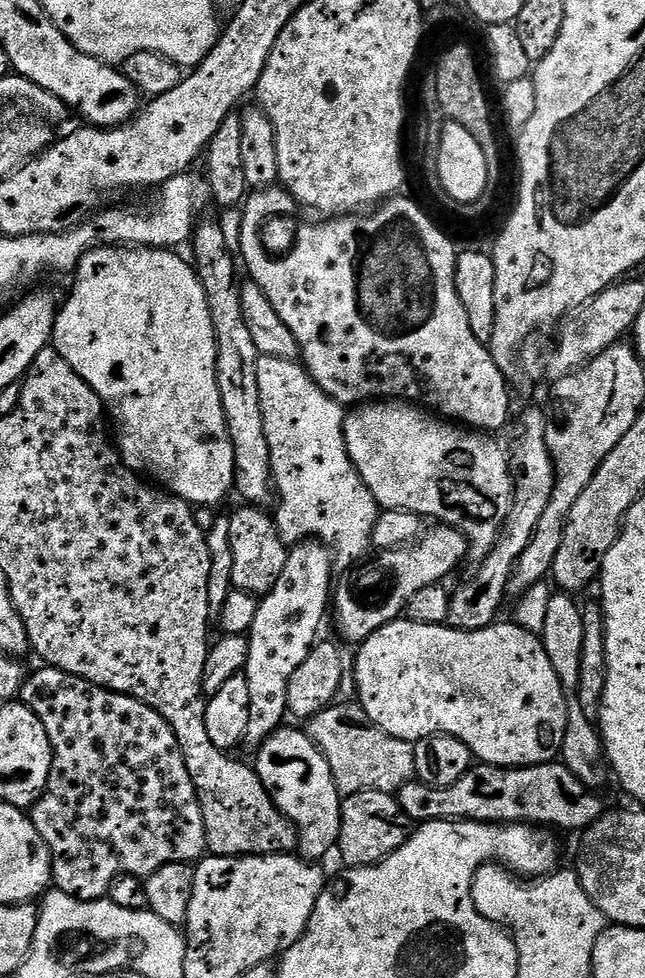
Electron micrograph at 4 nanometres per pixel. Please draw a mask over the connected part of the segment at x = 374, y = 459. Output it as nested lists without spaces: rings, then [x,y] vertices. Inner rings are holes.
[[[381,400],[379,402],[369,402],[363,406],[353,407],[344,417],[344,441],[346,442],[346,450],[358,470],[362,482],[366,482],[370,494],[374,494],[374,498],[381,509],[406,510],[407,512],[413,512],[421,518],[433,516],[436,519],[433,521],[439,522],[441,525],[449,528],[457,528],[467,538],[471,559],[476,559],[476,562],[483,561],[484,557],[492,551],[492,547],[499,540],[503,526],[508,521],[508,515],[512,509],[514,477],[510,471],[510,456],[507,451],[503,452],[492,440],[495,439],[491,435],[481,434],[476,430],[469,430],[467,427],[461,426],[456,422],[449,422],[447,419],[441,418],[439,415],[433,414],[423,407],[407,402],[397,402],[395,400]]]

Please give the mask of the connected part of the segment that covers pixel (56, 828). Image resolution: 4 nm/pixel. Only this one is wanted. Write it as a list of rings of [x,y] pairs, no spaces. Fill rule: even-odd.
[[[40,666],[36,673],[25,679],[20,688],[19,699],[46,726],[46,734],[52,747],[52,765],[50,778],[45,792],[36,799],[30,809],[32,824],[42,834],[46,846],[52,855],[52,884],[55,891],[70,894],[70,898],[79,900],[103,900],[110,890],[110,882],[119,876],[139,876],[147,878],[167,864],[186,864],[196,862],[205,855],[206,826],[200,809],[200,799],[196,793],[194,782],[190,778],[190,770],[186,770],[186,762],[178,750],[178,742],[174,738],[172,728],[150,706],[132,696],[123,696],[120,692],[111,692],[108,688],[99,688],[97,684],[86,682],[77,676],[66,674],[57,668]]]

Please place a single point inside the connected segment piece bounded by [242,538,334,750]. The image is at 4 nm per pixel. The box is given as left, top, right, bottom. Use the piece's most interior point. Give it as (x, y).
(290, 615)

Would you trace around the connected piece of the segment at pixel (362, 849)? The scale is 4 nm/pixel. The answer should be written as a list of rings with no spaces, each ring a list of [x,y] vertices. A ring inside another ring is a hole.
[[[359,792],[340,805],[340,842],[338,853],[349,868],[365,868],[378,864],[410,839],[414,822],[402,810],[400,800],[387,792]]]

